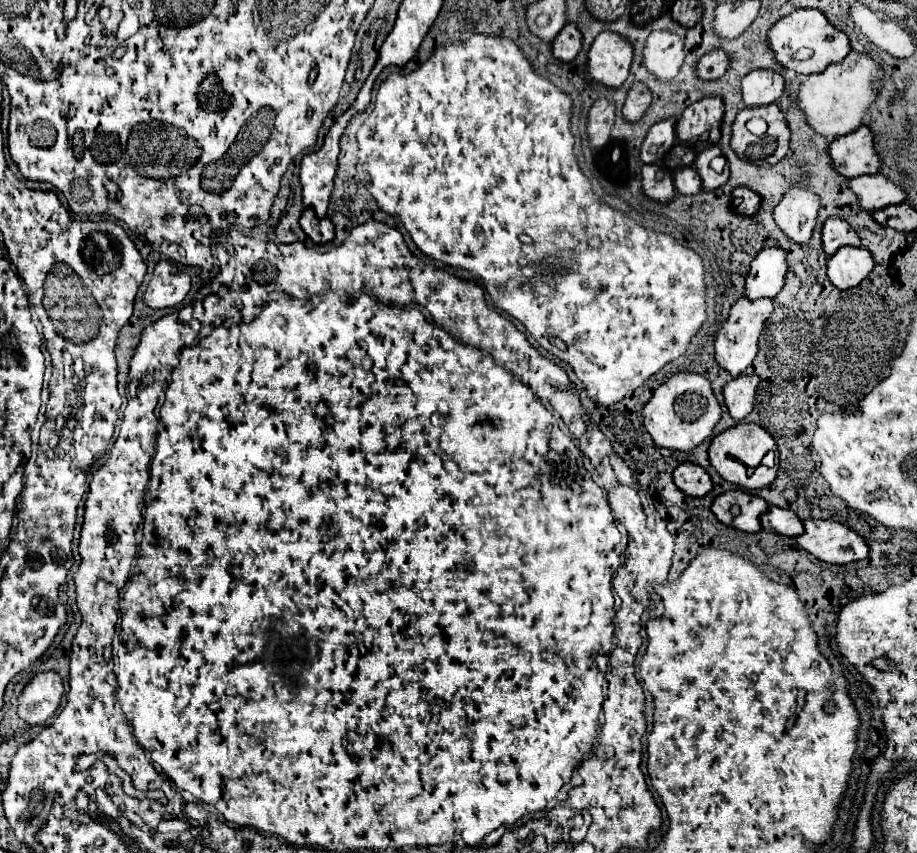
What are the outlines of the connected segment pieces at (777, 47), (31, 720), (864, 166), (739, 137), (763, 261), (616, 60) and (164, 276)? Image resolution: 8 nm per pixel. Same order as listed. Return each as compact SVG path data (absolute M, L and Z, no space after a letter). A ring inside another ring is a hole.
M810 8L810 10L796 10L788 16L784 16L782 20L776 22L776 26L770 28L768 32L768 42L770 42L770 48L774 50L774 56L776 60L798 72L798 74L814 74L814 72L822 72L828 64L834 64L834 62L842 62L848 52L852 50L850 46L850 40L848 36L836 28L824 12L816 10L816 8ZM800 50L812 50L812 56L810 58L800 58Z
M36 674L18 698L18 716L28 724L44 724L60 706L64 684L60 674Z
M860 126L850 136L840 136L830 144L830 156L840 174L854 178L862 174L876 174L882 166L882 156L876 150L874 132Z
M776 102L762 106L762 108L742 108L738 112L734 126L732 126L732 148L740 154L740 158L748 158L750 162L756 162L756 164L776 164L786 156L788 144L790 144L790 128L788 128L788 122L786 122L782 108ZM752 118L766 120L766 124L768 124L766 134L756 136L746 128L746 122L752 120Z
M778 246L762 248L750 266L750 276L746 278L746 296L750 300L774 298L786 282L786 250Z
M602 32L588 52L588 78L592 82L618 88L624 84L630 72L634 46L630 40L622 40L618 32Z
M160 260L154 268L154 276L144 294L144 302L150 308L168 308L180 304L190 292L190 276L170 260Z

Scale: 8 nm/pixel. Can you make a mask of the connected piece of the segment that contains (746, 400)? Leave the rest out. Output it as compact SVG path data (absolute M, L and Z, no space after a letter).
M742 374L724 386L722 390L724 402L732 418L744 420L752 412L758 384L760 384L758 374Z

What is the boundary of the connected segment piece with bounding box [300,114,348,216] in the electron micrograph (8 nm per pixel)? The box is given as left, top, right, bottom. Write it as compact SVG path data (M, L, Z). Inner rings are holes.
M346 114L338 116L330 132L326 134L322 148L302 158L302 166L300 166L302 200L306 208L314 208L316 216L326 216L326 208L332 192L332 180L338 164L338 152L340 152L338 142L346 124L348 124Z

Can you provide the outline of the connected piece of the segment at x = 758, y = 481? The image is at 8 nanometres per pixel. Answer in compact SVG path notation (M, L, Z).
M738 424L734 428L728 428L726 432L722 432L720 436L716 436L712 440L708 456L710 456L710 464L716 468L716 472L724 480L728 480L732 484L740 484L748 490L754 490L754 488L764 488L764 486L772 484L778 474L778 464L774 468L762 468L754 474L746 474L748 468L760 468L760 460L766 456L768 450L778 452L778 446L764 428L760 428L758 424Z

